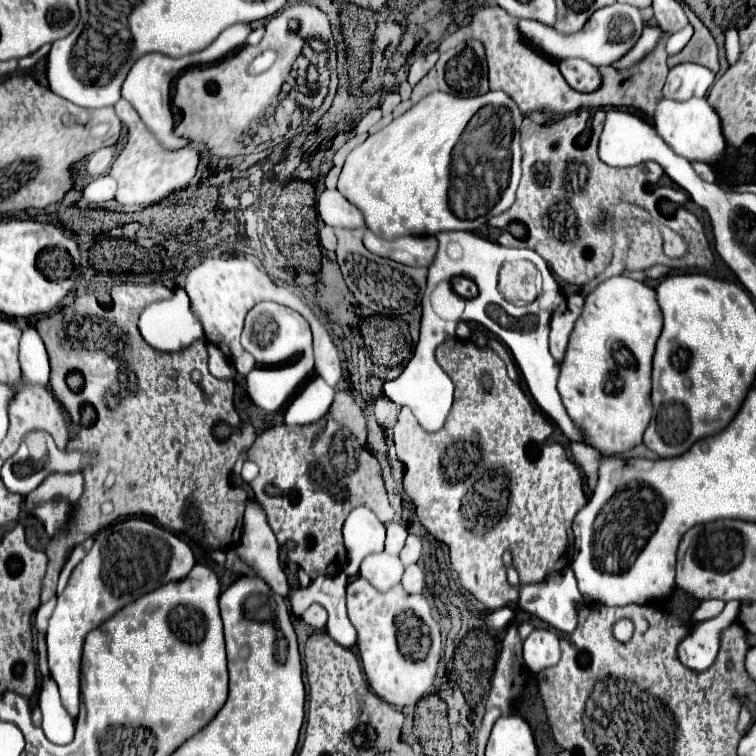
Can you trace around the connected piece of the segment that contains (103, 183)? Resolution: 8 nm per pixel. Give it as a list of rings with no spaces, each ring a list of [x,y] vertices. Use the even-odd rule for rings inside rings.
[[[100,176],[100,178],[96,178],[96,180],[92,180],[90,184],[84,186],[82,196],[88,202],[100,204],[100,202],[112,200],[114,198],[114,192],[116,192],[116,180],[110,178],[110,176]]]

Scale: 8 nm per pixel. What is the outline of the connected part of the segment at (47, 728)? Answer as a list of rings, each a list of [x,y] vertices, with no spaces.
[[[44,672],[38,705],[42,712],[42,730],[46,732],[46,738],[54,744],[70,744],[74,720],[64,710],[58,686],[48,672]]]

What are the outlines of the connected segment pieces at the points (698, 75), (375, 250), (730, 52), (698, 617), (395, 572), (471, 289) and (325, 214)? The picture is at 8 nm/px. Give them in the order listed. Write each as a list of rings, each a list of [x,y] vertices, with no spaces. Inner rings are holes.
[[[684,62],[670,70],[668,80],[664,84],[664,96],[672,100],[704,98],[712,82],[714,82],[714,74],[706,66]]]
[[[366,230],[364,234],[364,246],[376,256],[406,266],[430,266],[438,250],[438,242],[434,236],[402,236],[396,240],[384,240],[370,230]]]
[[[728,30],[726,32],[726,56],[728,62],[736,62],[740,56],[740,44],[738,44],[738,30]]]
[[[708,600],[708,602],[700,602],[700,606],[690,614],[690,618],[694,622],[702,622],[702,620],[710,620],[716,618],[724,608],[724,602],[720,600]]]
[[[386,552],[370,554],[368,558],[364,558],[360,566],[360,576],[372,582],[372,586],[376,586],[376,590],[380,592],[390,590],[394,584],[398,584],[402,578],[402,572],[404,572],[404,566],[398,560],[398,556],[392,556]]]
[[[458,276],[458,278],[454,280],[452,288],[454,288],[454,292],[460,294],[462,298],[474,298],[474,296],[478,294],[478,288],[476,288],[476,284],[474,284],[470,278],[460,278],[460,276]]]
[[[324,190],[316,202],[316,212],[322,222],[332,228],[364,228],[360,210],[338,190]]]

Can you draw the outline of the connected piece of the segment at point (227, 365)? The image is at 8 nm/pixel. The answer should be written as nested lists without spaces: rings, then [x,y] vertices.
[[[207,343],[210,373],[218,379],[232,379],[236,382],[236,369],[223,352],[212,343]]]

